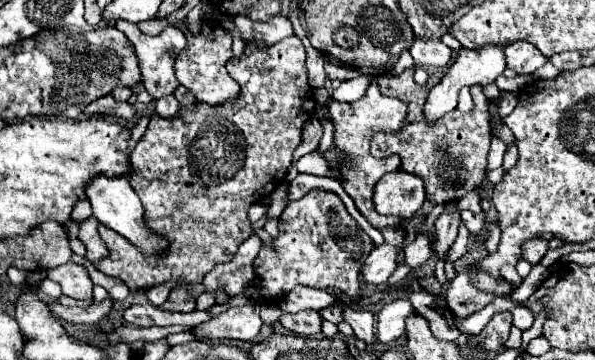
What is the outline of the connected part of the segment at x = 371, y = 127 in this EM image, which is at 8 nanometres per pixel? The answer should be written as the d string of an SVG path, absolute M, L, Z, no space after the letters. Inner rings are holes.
M372 82L370 90L366 92L364 98L356 100L356 102L328 102L328 104L318 104L316 102L316 114L320 114L322 110L326 110L328 120L334 124L334 144L336 150L340 150L340 156L336 158L336 170L340 176L340 184L342 188L352 196L356 208L360 210L360 214L374 226L374 228L398 228L400 218L394 216L382 216L374 210L372 204L372 194L374 194L374 186L380 180L382 174L386 172L394 172L400 168L402 160L398 158L398 154L392 154L388 158L374 158L370 154L370 138L376 132L396 132L400 129L402 118L406 118L406 104L402 104L396 98L388 98L382 96L378 90L378 84Z

